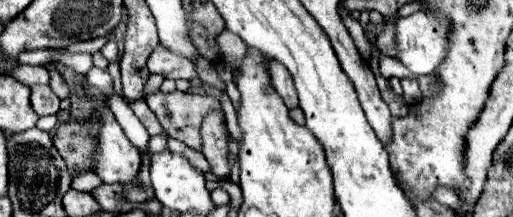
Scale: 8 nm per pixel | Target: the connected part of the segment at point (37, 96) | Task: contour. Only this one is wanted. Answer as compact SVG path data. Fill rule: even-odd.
M32 85L32 95L30 95L30 103L34 107L34 111L42 117L42 115L52 115L58 113L58 105L60 99L54 95L54 91L48 85Z

